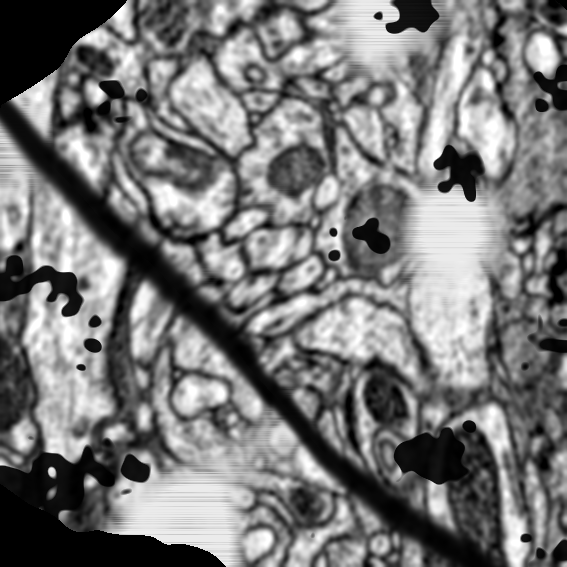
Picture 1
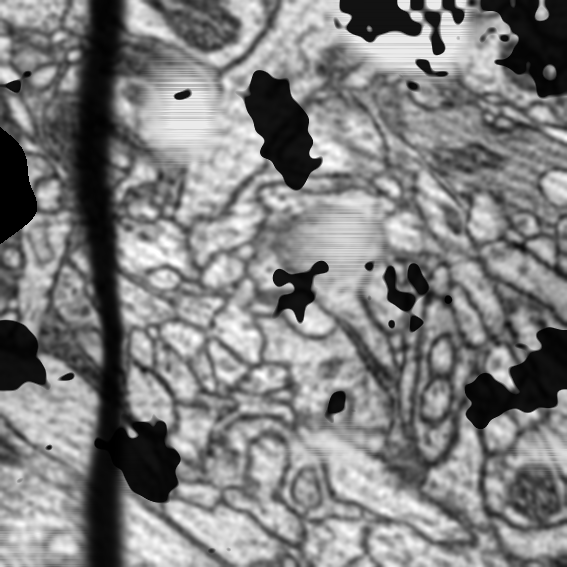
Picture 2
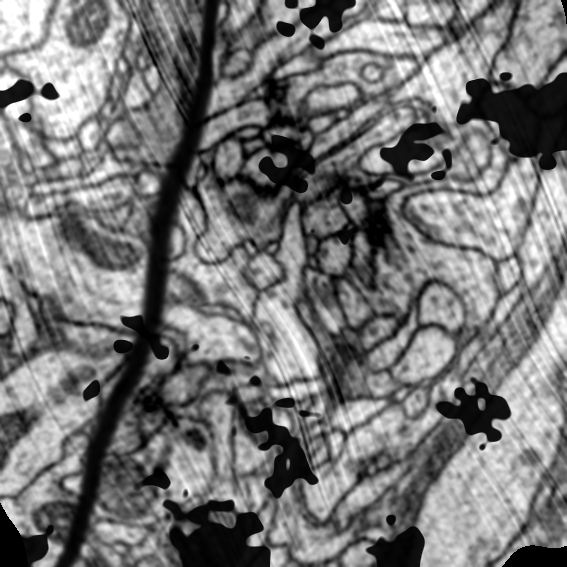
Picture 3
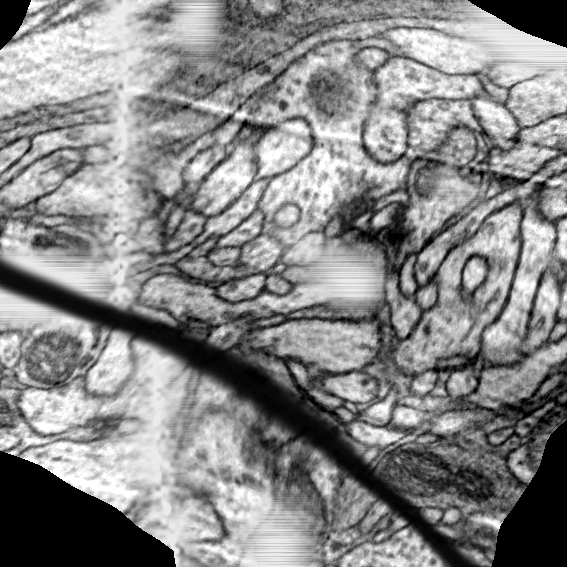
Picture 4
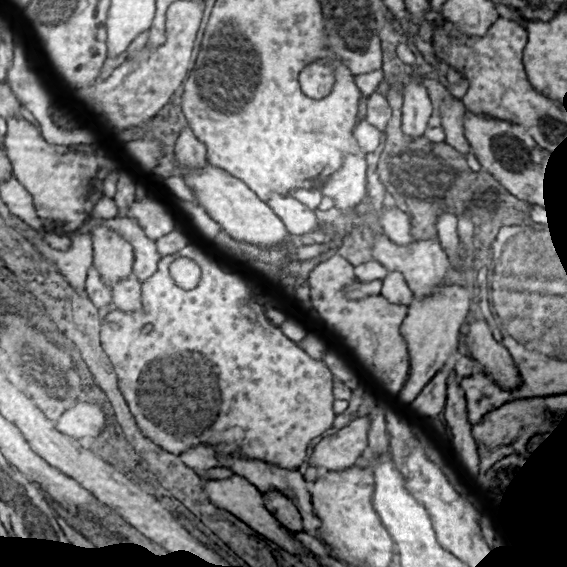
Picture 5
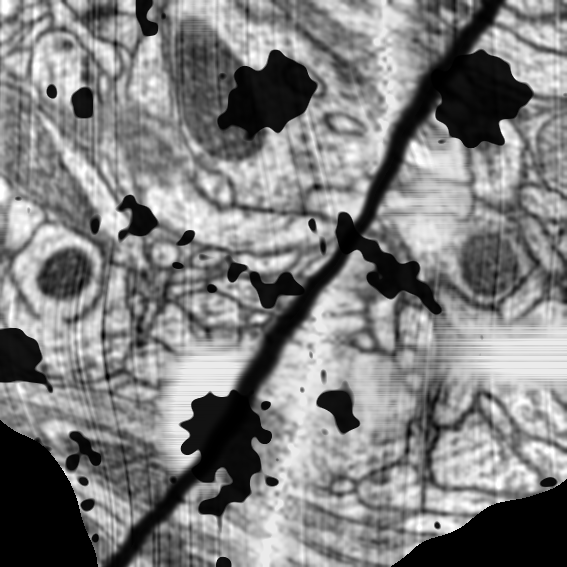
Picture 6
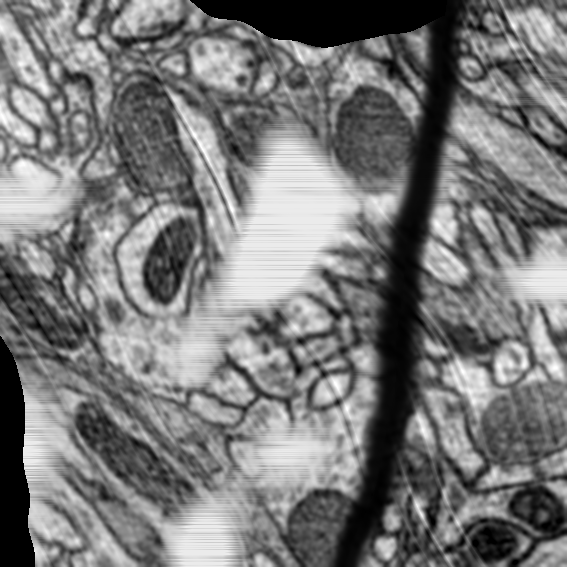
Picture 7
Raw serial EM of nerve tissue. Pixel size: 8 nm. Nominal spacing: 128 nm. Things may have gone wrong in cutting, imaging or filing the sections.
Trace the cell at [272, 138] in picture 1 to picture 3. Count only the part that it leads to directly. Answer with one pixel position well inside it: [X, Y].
[321, 189]

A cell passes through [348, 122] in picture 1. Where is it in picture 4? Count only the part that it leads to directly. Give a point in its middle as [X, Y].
[334, 346]

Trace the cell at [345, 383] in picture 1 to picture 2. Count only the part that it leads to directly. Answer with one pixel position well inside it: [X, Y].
[146, 170]

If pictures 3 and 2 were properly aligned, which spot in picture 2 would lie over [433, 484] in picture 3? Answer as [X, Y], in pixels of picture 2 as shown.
[56, 362]

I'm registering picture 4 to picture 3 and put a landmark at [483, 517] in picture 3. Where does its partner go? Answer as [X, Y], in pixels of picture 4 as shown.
[92, 41]

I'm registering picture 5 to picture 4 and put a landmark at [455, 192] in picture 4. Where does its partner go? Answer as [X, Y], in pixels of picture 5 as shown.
[336, 373]

